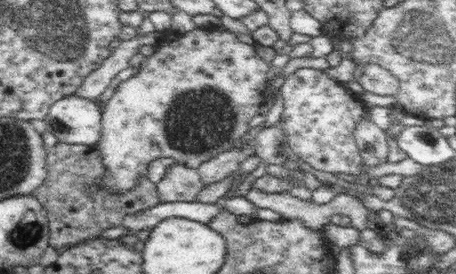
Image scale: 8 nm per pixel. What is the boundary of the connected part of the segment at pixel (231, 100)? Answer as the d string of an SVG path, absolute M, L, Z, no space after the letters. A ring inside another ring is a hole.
M196 27L184 35L170 29L155 46L155 52L144 57L137 68L138 73L121 83L101 108L102 134L96 147L107 167L103 187L111 193L123 193L135 187L135 177L145 173L147 165L155 159L172 158L197 170L205 161L233 150L233 144L251 128L248 122L268 97L269 65L255 51L255 45L241 42L234 33L220 27Z

